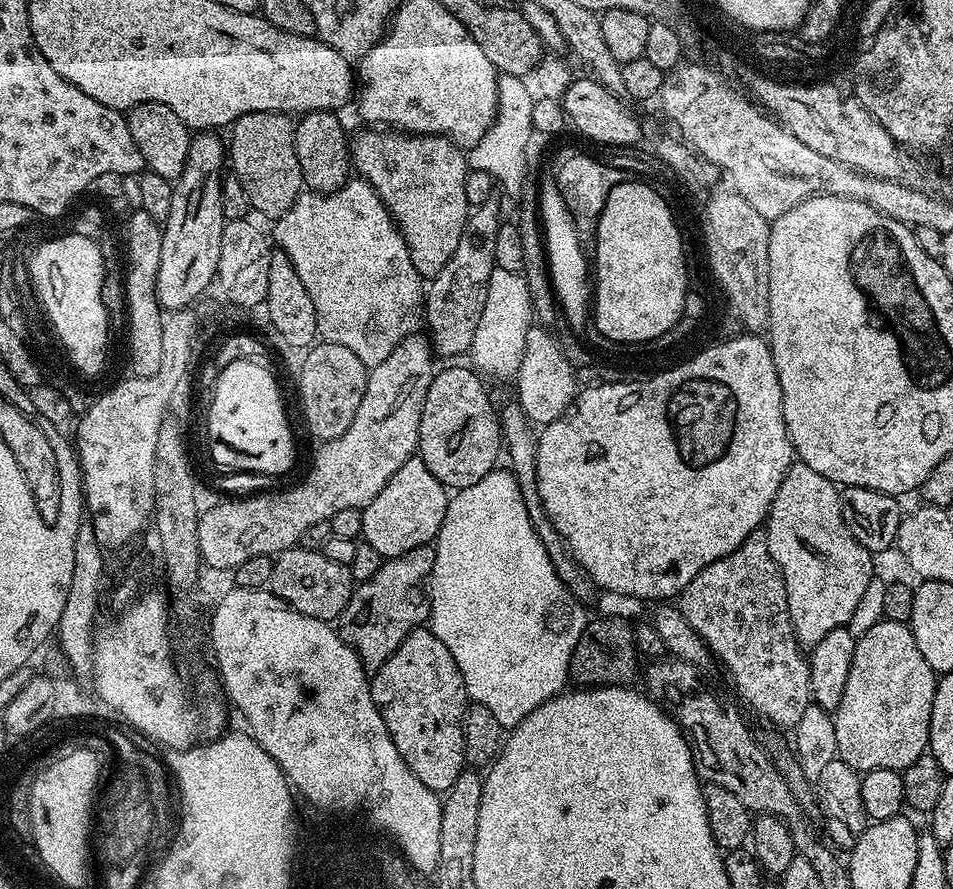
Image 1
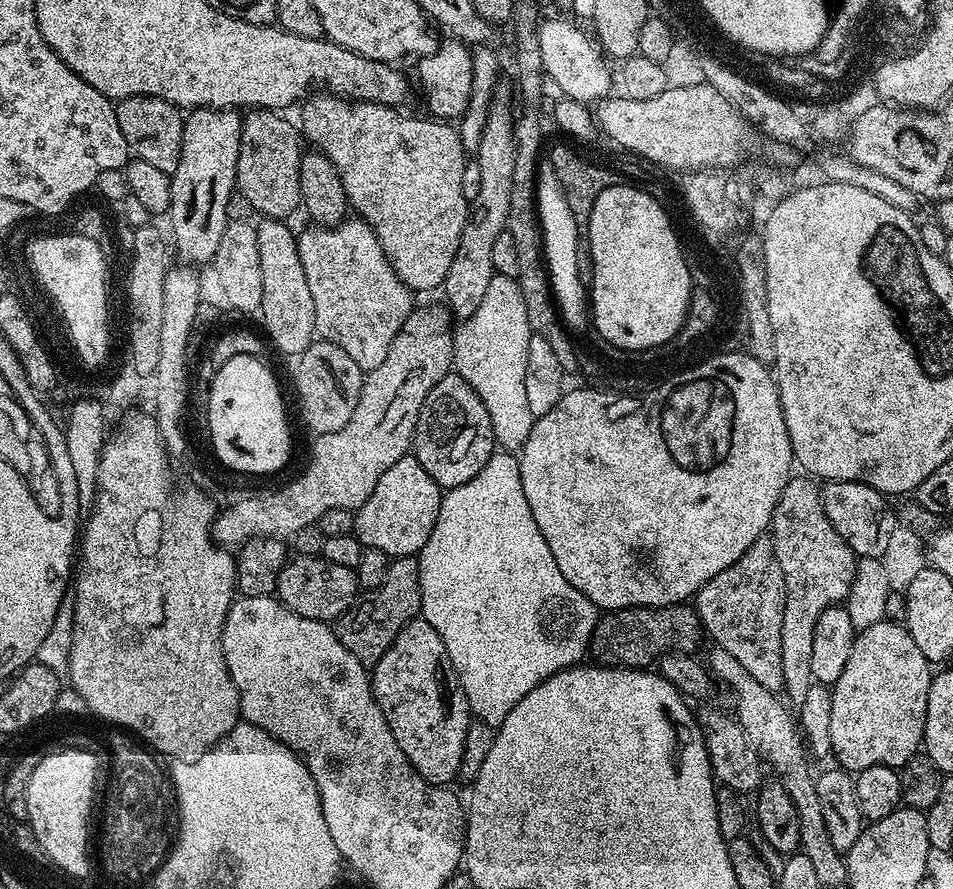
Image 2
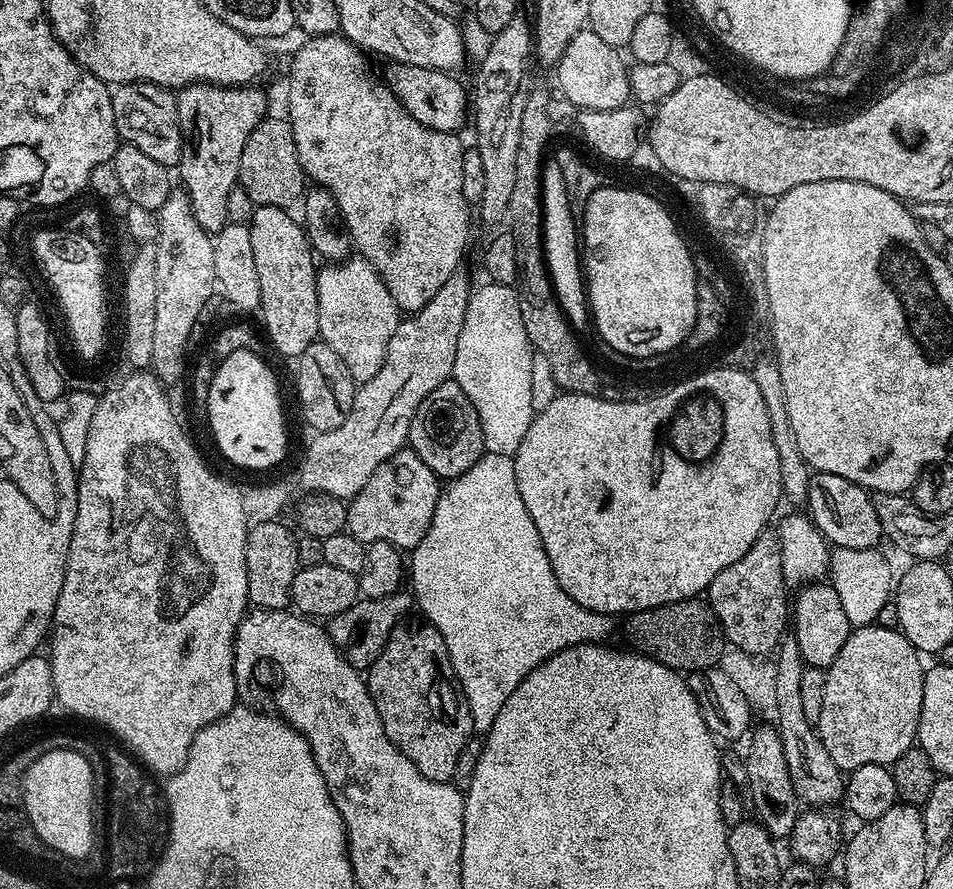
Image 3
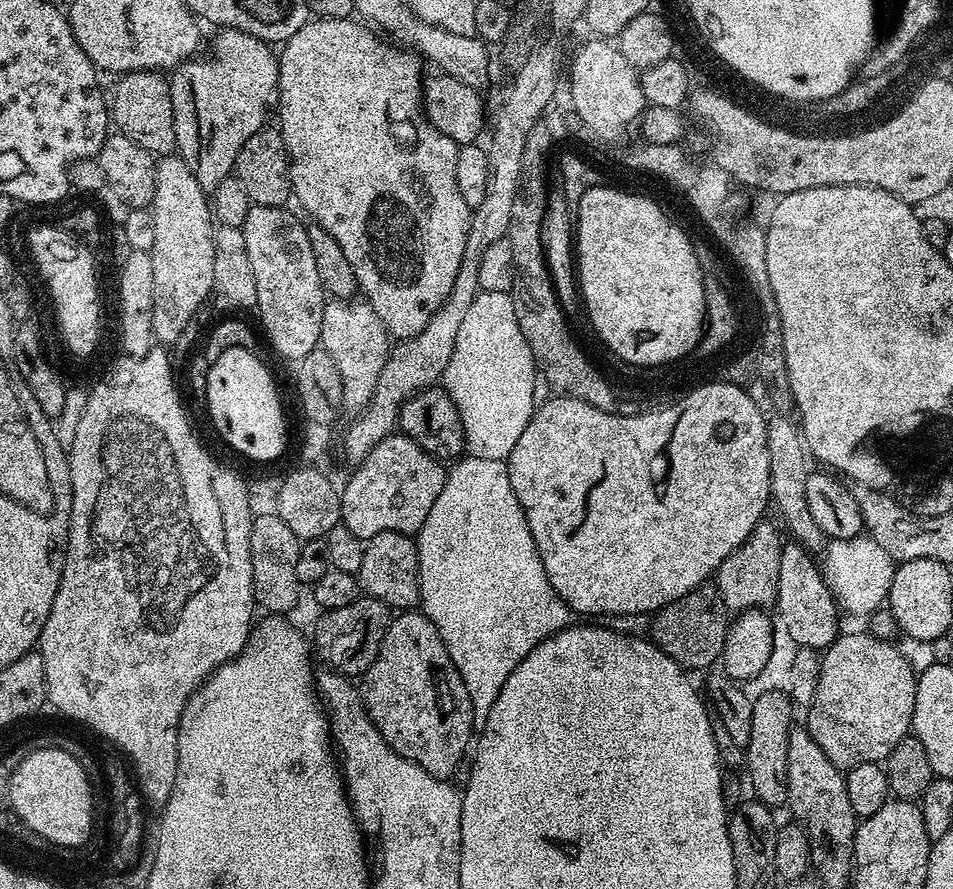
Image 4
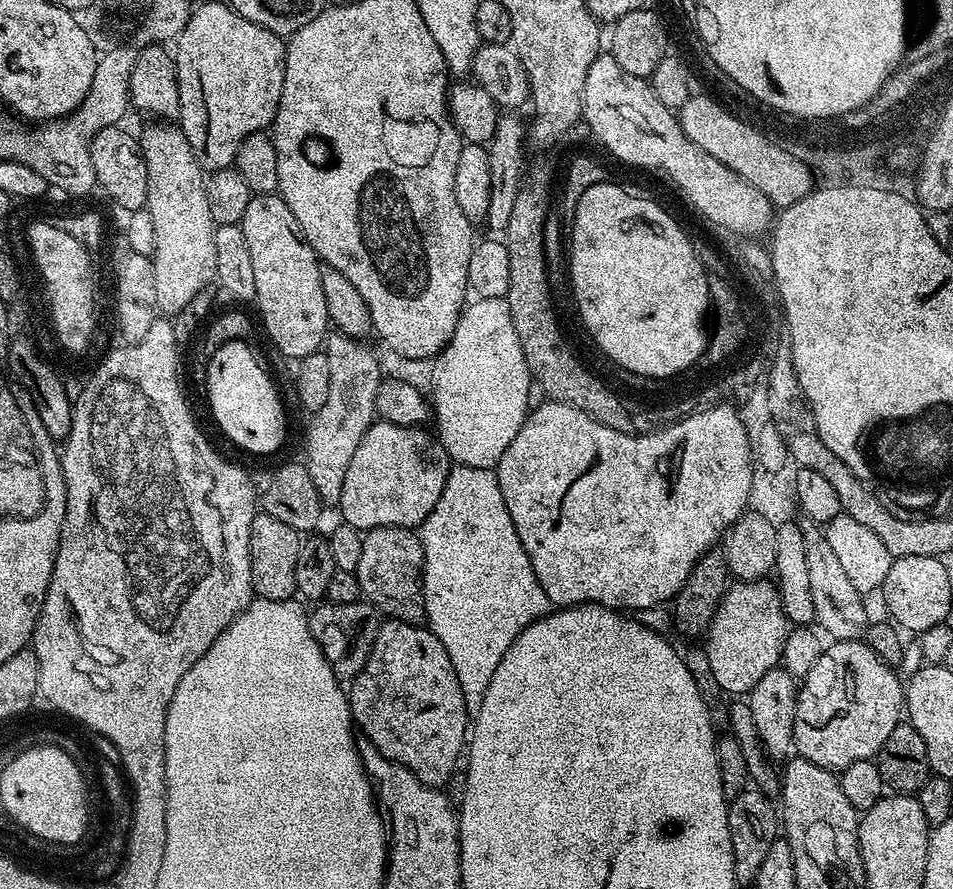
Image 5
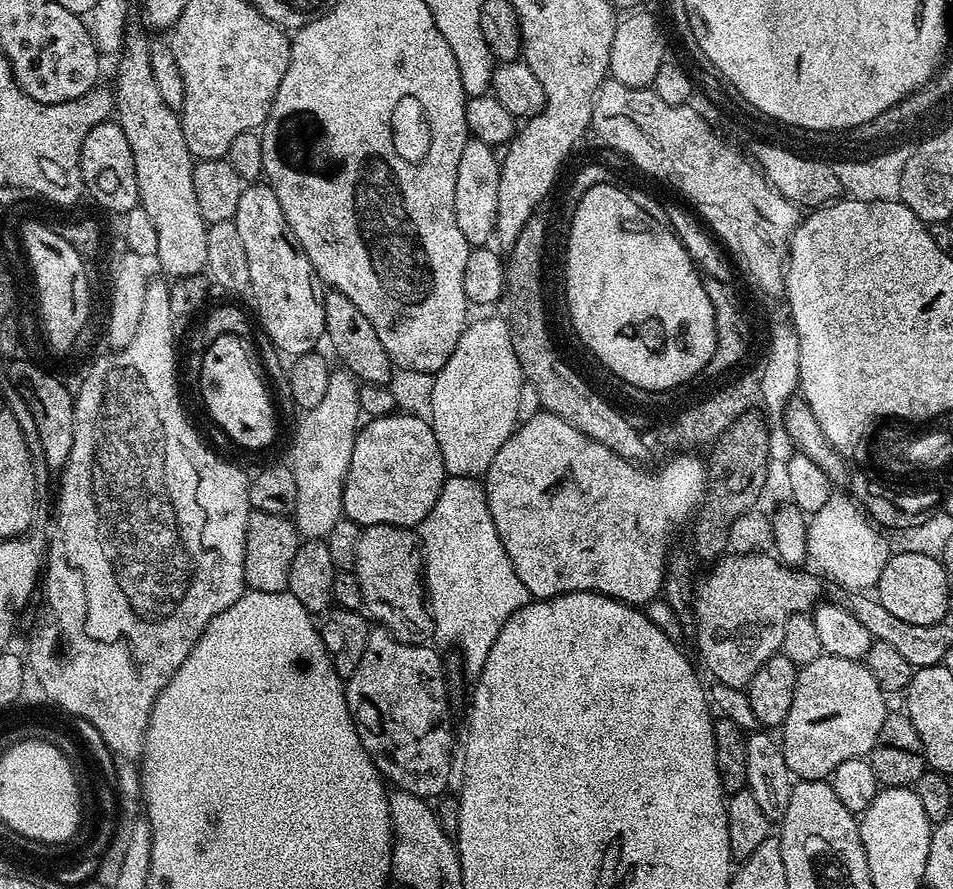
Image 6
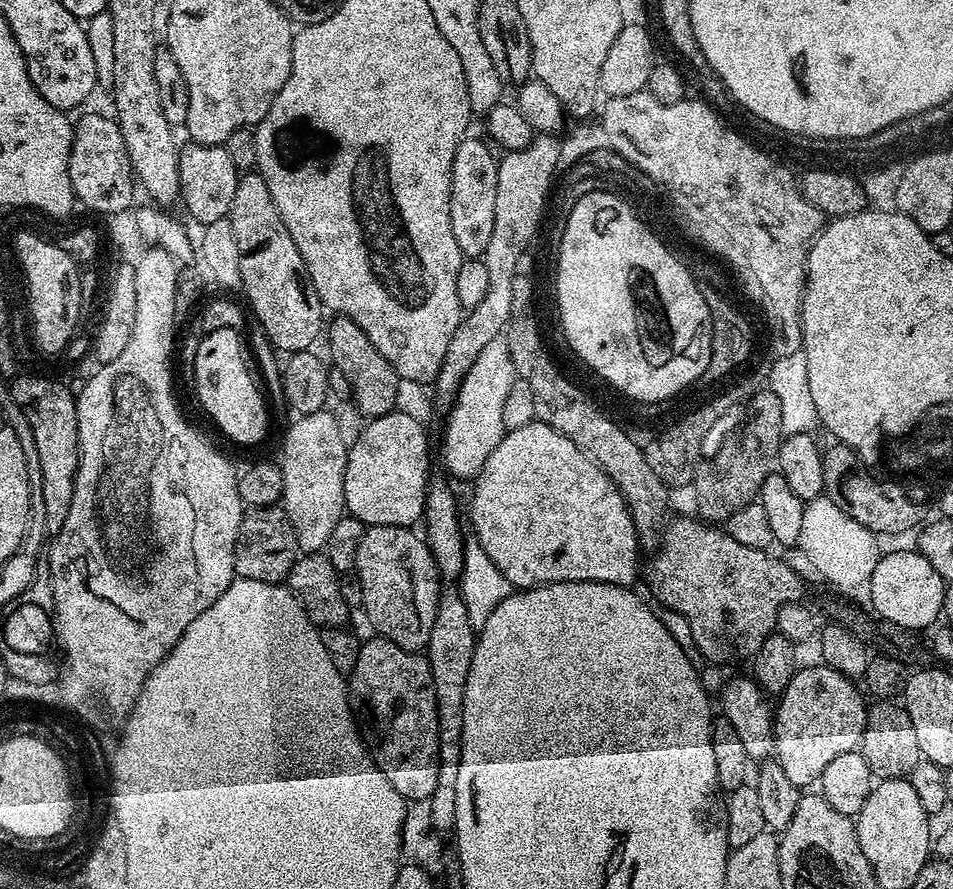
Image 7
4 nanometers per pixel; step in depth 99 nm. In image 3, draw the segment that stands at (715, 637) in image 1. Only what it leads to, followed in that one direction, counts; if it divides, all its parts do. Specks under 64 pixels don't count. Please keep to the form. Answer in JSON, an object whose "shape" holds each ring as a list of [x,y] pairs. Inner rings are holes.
{"shape":[[[772,530],[758,534],[758,538],[754,538],[754,546],[750,546],[738,562],[730,562],[730,566],[726,566],[726,570],[719,572],[714,582],[710,582],[706,589],[706,603],[724,629],[727,643],[741,648],[753,658],[771,657],[777,651],[790,620],[790,592],[782,574],[779,535]]]}

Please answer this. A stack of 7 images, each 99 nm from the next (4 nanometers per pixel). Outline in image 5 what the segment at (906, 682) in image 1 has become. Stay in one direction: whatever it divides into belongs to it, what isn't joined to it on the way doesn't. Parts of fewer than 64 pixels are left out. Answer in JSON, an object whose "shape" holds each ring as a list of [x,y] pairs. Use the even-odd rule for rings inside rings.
{"shape":[[[837,640],[823,649],[821,656],[810,672],[805,674],[796,697],[798,706],[794,714],[795,755],[814,762],[814,766],[843,770],[859,760],[870,760],[882,750],[886,738],[894,731],[894,726],[902,723],[902,713],[906,708],[906,688],[896,677],[897,669],[882,660],[865,643],[859,640]]]}

